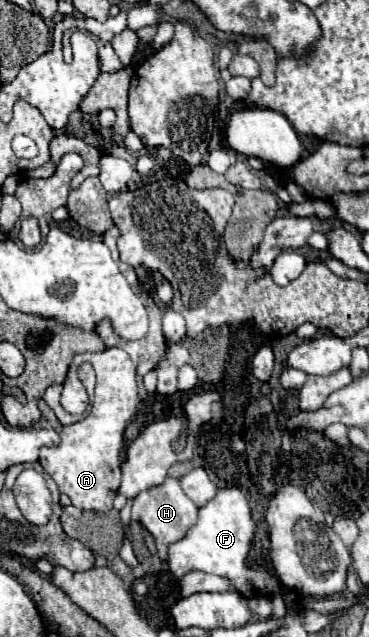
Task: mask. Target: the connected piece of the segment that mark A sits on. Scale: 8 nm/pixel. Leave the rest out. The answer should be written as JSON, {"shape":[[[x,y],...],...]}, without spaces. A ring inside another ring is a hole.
{"shape":[[[110,347],[102,353],[78,355],[74,359],[74,363],[70,365],[66,379],[72,379],[72,375],[78,375],[80,363],[86,363],[86,361],[92,363],[92,367],[96,371],[96,389],[94,389],[92,409],[82,421],[78,421],[74,425],[66,425],[62,429],[60,447],[44,447],[40,451],[40,465],[56,481],[60,493],[66,493],[70,497],[74,507],[78,507],[82,511],[110,511],[112,501],[114,501],[118,487],[120,487],[120,451],[124,450],[124,431],[140,407],[138,385],[136,385],[136,367],[126,351],[122,351],[118,347]]]}

